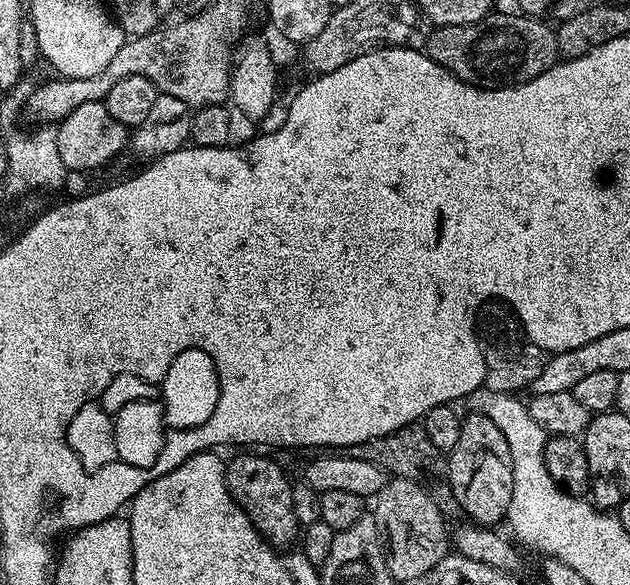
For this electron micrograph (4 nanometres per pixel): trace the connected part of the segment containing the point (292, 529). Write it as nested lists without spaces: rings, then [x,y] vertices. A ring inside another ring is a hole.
[[[256,453],[260,455],[236,455],[226,463],[226,474],[228,477],[228,491],[234,497],[234,501],[250,517],[252,528],[258,532],[265,543],[277,548],[288,549],[292,542],[297,542],[302,528],[298,517],[294,517],[294,497],[292,496],[293,480],[288,480],[288,475],[272,459],[267,459],[267,454]]]

